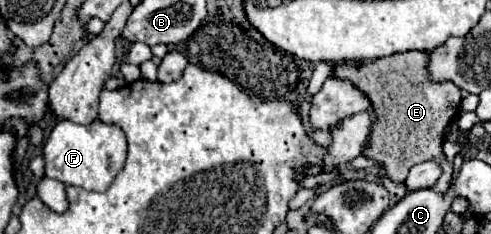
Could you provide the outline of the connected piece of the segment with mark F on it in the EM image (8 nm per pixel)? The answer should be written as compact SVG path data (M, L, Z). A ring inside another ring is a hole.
M95 119L91 125L59 121L43 145L45 175L65 185L77 185L87 191L105 191L121 173L127 157L125 135L115 125L105 125Z

